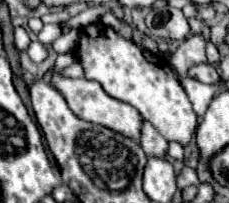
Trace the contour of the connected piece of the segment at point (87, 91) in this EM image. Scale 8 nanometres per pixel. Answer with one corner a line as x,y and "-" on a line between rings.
53,71
53,77
49,81
67,101
69,109
81,117
83,121
89,121
89,123
97,123
97,125
105,125
125,137
131,137
131,139
139,139
139,129
141,129
141,115
135,107
131,107
129,103
123,103
119,99
113,99
109,97
101,85
97,81
89,81
85,77
81,79
71,79
71,77
63,77
61,71

